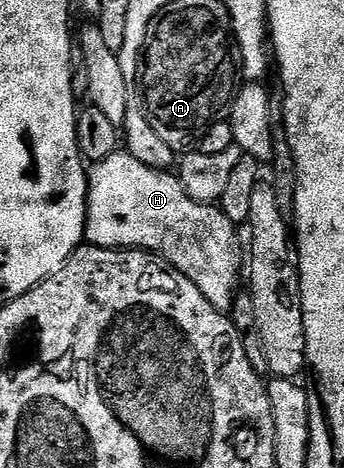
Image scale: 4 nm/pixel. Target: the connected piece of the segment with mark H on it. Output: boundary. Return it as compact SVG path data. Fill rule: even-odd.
M116 152L90 167L87 176L87 223L85 238L93 246L113 246L132 250L148 250L176 266L182 274L213 304L213 308L230 311L236 294L240 293L239 273L245 270L245 250L239 247L236 223L230 222L215 204L194 202L185 192L183 181L174 173L155 170L132 154Z

